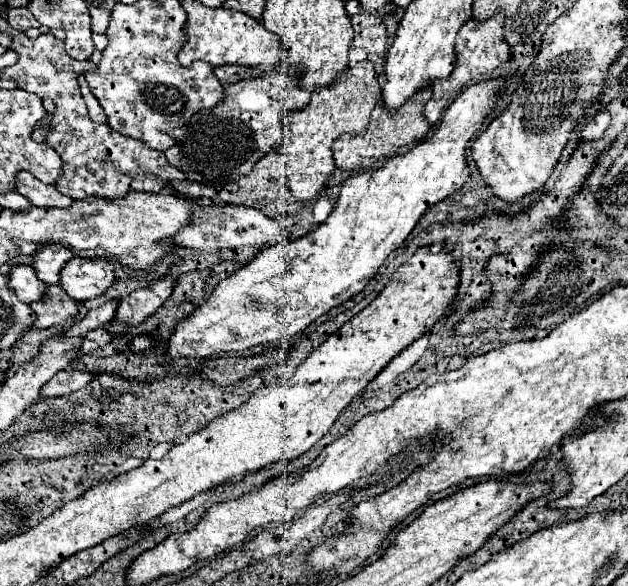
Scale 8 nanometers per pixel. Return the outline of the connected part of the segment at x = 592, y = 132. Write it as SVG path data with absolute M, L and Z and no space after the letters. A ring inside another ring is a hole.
M601 108L581 126L581 138L597 140L607 130L607 126L609 126L609 112L605 108Z

